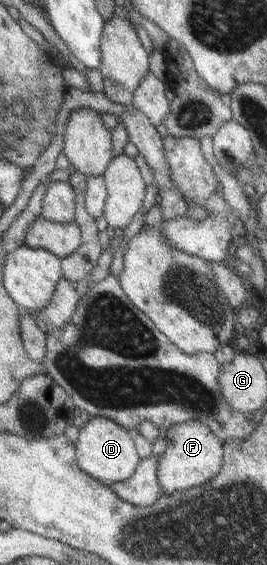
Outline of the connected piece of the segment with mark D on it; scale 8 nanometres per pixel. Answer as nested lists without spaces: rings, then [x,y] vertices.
[[[105,417],[89,418],[85,426],[78,429],[77,441],[73,446],[77,466],[105,486],[127,479],[140,460],[132,442],[132,433]]]

